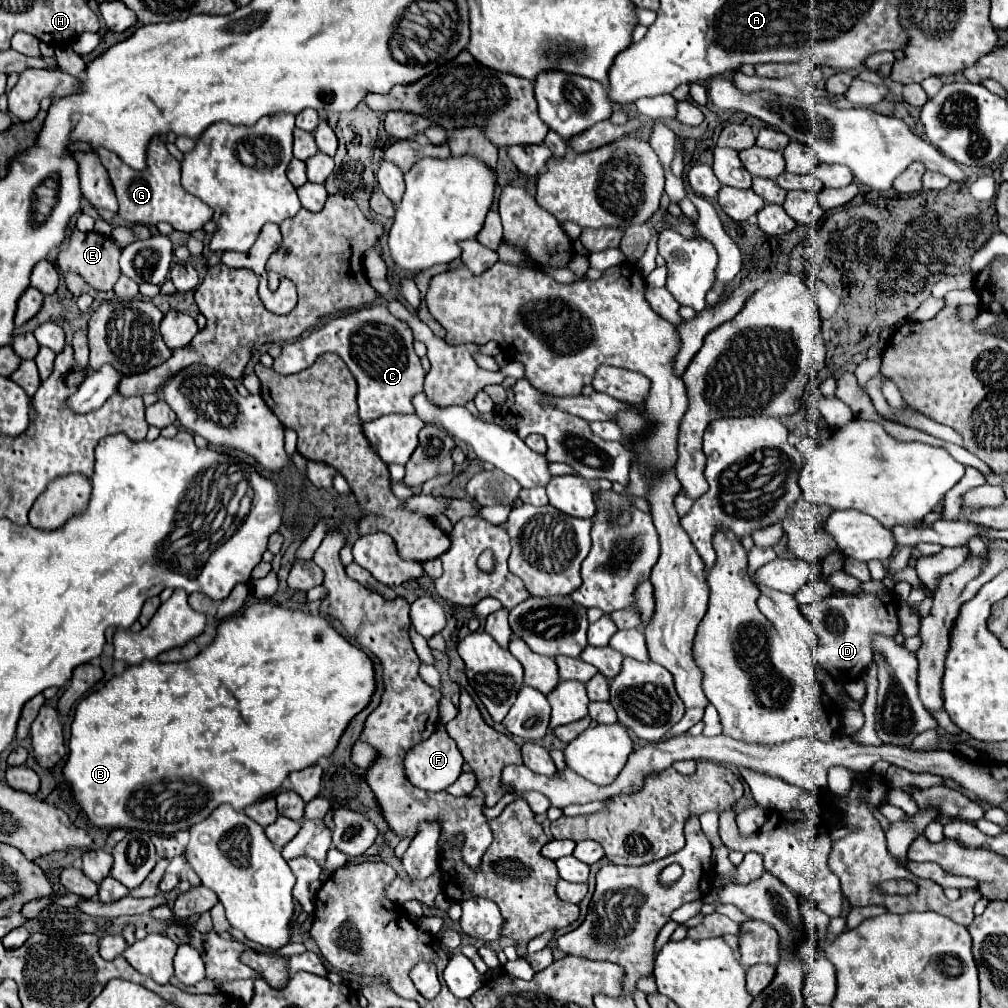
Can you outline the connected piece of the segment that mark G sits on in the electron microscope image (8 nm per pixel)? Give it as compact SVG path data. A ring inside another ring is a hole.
M157 137L149 143L147 149L147 169L135 171L127 167L117 155L111 155L111 151L99 151L99 159L109 171L117 201L119 201L119 217L127 223L141 223L141 225L157 225L159 221L171 223L177 231L193 233L195 229L201 229L211 219L211 207L205 205L195 195L187 193L179 179L181 179L181 165L179 161L167 151L165 143Z

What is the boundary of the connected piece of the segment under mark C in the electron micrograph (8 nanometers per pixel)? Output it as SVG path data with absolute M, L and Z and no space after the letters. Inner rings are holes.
M369 305L349 315L333 317L327 325L311 331L299 341L287 343L281 357L275 359L273 369L281 375L293 375L311 367L323 353L337 353L353 373L359 387L357 405L361 421L371 421L389 413L413 413L411 399L423 391L425 371L413 349L409 325L393 317L387 305Z

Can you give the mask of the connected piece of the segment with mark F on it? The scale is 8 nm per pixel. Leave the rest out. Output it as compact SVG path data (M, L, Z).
M443 725L425 743L411 749L405 759L407 779L427 791L443 791L453 785L461 775L461 767L463 757Z

